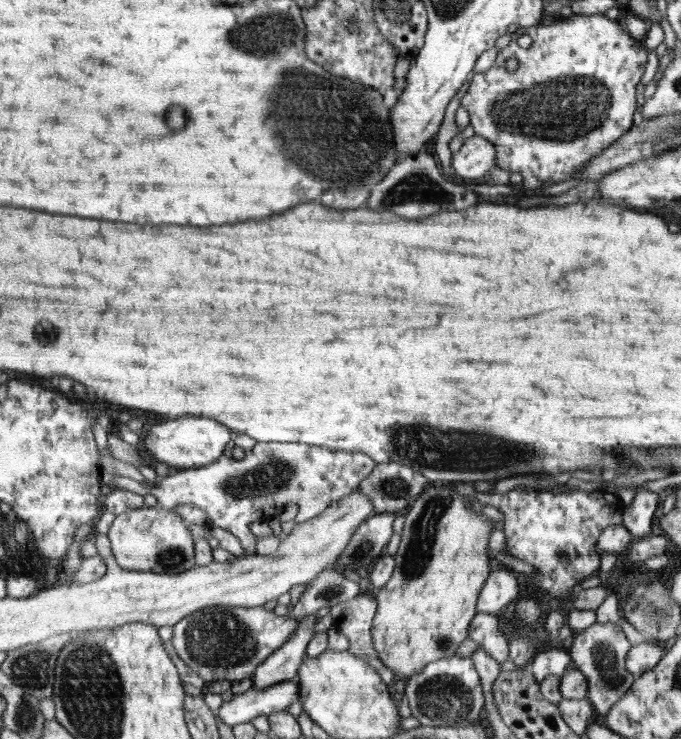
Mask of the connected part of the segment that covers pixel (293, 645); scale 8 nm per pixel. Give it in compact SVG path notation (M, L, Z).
M311 614L299 621L298 629L292 633L290 640L266 657L264 663L254 671L252 688L268 688L278 682L296 678L301 662L306 657L306 646L314 636L314 624L318 619L315 614Z

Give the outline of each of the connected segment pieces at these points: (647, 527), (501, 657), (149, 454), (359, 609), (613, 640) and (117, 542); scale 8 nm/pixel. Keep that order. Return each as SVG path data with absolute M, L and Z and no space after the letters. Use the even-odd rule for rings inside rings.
M640 489L632 502L625 507L622 513L623 523L630 530L632 541L651 535L652 520L656 516L660 498L658 493L652 492L650 489Z
M477 614L470 626L470 639L481 644L481 648L489 655L493 655L504 666L509 656L507 636L502 630L500 616L494 614Z
M182 417L180 420L154 424L147 433L143 433L140 449L144 458L152 463L166 464L171 471L186 470L200 468L218 460L223 455L226 444L234 437L229 427L214 418Z
M358 595L330 606L330 614L336 625L349 640L348 651L368 660L371 654L376 655L372 642L372 623L376 614L377 602L367 595Z
M596 622L577 633L566 647L574 668L582 671L589 681L588 700L601 721L606 720L610 707L626 694L634 682L635 677L625 666L625 658L631 646L620 625Z
M144 506L116 515L106 536L110 540L113 558L124 570L176 575L194 566L192 534L174 510Z

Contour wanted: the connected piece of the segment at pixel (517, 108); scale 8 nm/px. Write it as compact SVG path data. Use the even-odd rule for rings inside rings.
M574 13L570 17L559 16L558 21L550 25L538 23L534 27L517 28L512 34L510 43L504 49L499 50L494 65L483 73L475 73L475 78L471 80L470 88L464 94L464 98L460 100L460 104L462 108L466 108L466 112L469 114L470 125L474 128L475 135L482 136L482 138L486 138L488 142L494 144L498 168L521 174L524 188L527 192L530 192L541 189L548 184L570 180L576 172L580 172L582 168L586 168L588 162L594 156L598 156L598 154L604 152L610 144L614 144L618 140L618 137L630 130L631 126L635 123L634 118L636 118L636 86L640 85L640 80L646 69L646 61L647 52L645 47L626 32L619 20L612 21L604 13L591 15ZM521 34L528 34L532 38L529 48L522 48L518 45L516 40ZM512 59L518 62L518 68L514 71L506 68L506 62Z

